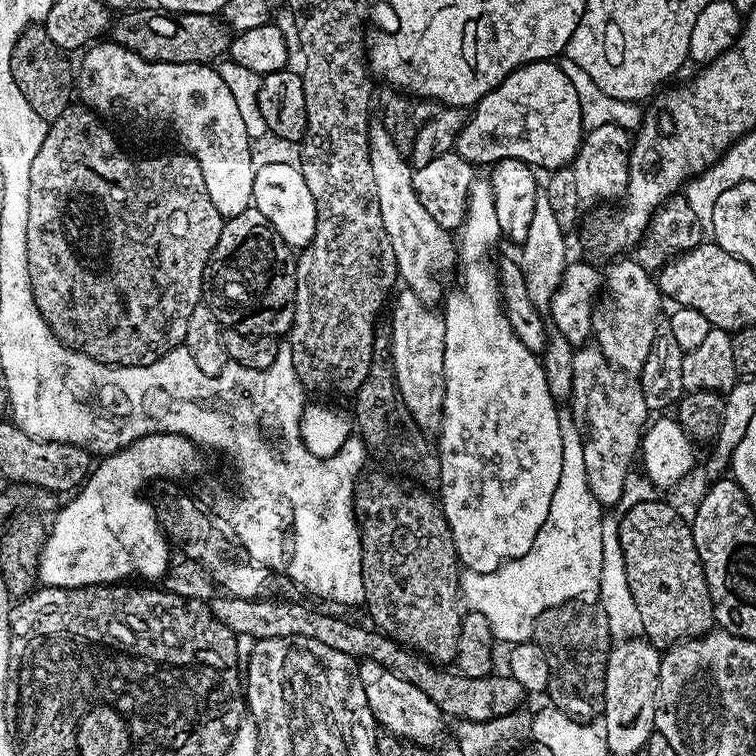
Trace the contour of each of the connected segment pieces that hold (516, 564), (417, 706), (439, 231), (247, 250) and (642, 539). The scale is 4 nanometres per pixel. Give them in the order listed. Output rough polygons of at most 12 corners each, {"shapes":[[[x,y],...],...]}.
{"shapes":[[[560,417],[562,474],[526,554],[461,571],[458,596],[505,645],[600,591],[602,506],[580,432]],[[372,660],[358,671],[385,733],[437,743],[442,713],[422,690]],[[382,122],[368,153],[397,277],[433,305],[458,246]],[[255,206],[225,219],[202,300],[224,328],[291,332],[296,256]],[[660,498],[619,517],[658,650],[713,631],[691,523]]]}

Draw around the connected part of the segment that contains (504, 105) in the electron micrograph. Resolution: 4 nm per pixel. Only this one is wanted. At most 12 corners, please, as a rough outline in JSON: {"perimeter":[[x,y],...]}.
{"perimeter":[[559,63],[516,68],[454,151],[474,166],[574,161],[580,102]]}

